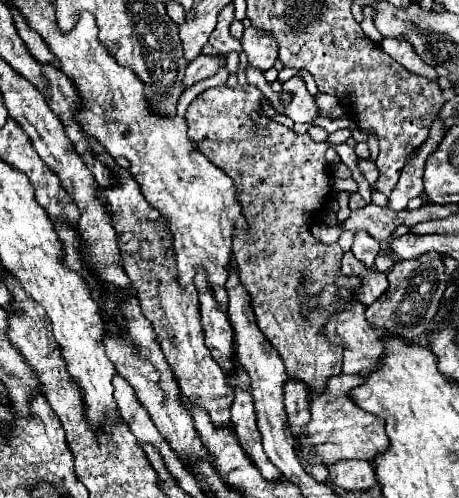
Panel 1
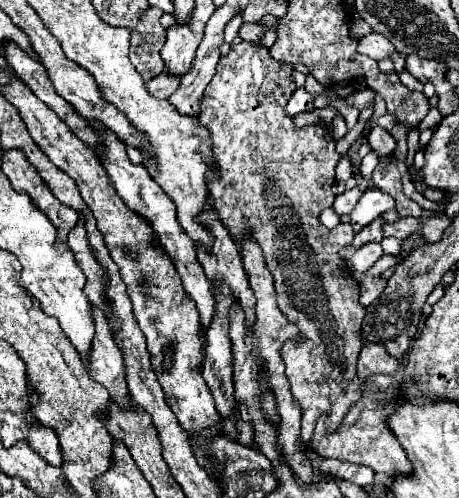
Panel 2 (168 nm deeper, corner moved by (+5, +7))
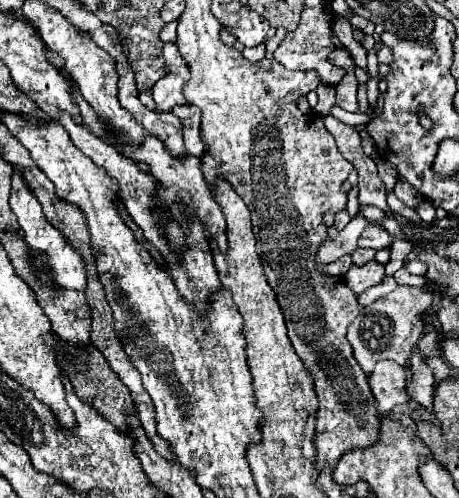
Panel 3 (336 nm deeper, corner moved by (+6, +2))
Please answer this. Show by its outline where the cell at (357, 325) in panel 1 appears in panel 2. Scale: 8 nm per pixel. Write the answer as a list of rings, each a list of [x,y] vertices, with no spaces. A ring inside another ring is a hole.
[[[366,342],[362,344],[360,356],[358,356],[358,376],[366,378],[370,374],[394,374],[394,370],[398,368],[398,360],[392,358],[386,348],[382,348],[382,344],[372,344]]]

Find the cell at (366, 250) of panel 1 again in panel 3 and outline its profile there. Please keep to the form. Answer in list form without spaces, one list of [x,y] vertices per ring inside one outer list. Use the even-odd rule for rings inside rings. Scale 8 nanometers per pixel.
[[[371,261],[363,267],[351,267],[345,275],[345,283],[355,291],[355,295],[359,295],[365,289],[381,283],[383,277],[385,277],[385,267],[377,261]]]

